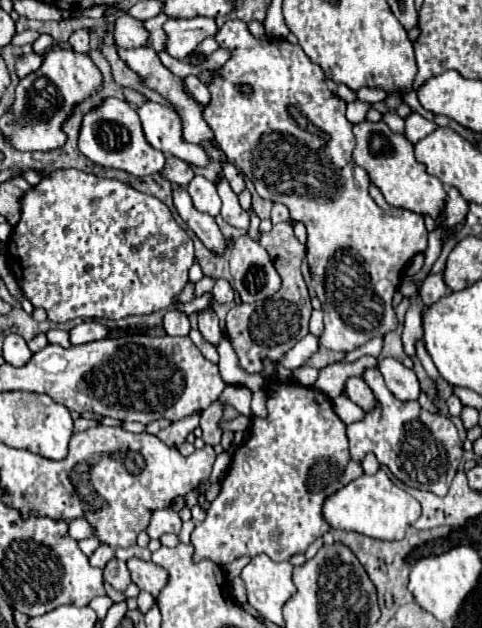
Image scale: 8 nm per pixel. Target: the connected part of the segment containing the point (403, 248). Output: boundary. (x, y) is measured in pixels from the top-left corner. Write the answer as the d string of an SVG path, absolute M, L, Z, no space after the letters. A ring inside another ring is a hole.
M227 20L223 24L223 28L217 32L217 42L221 48L229 48L231 50L231 58L229 62L217 70L217 76L213 78L213 82L209 84L209 92L211 92L211 104L203 108L203 118L205 122L211 126L221 150L225 152L227 160L235 162L241 172L255 184L255 190L261 198L265 200L271 200L271 202L281 202L289 208L289 214L291 214L291 220L293 222L303 222L305 228L307 228L307 262L309 262L309 270L311 270L311 278L313 278L313 288L317 292L317 298L321 300L321 306L323 306L323 312L325 312L325 330L323 334L319 336L319 344L329 348L329 350L337 350L337 352L351 352L359 346L363 346L365 342L369 342L371 338L375 336L385 336L387 332L395 330L397 326L397 318L395 318L395 310L391 306L391 300L393 300L393 294L397 292L399 288L399 282L401 282L401 272L403 268L409 264L409 260L417 254L417 252L425 252L427 250L427 228L425 228L425 222L423 222L423 216L421 214L415 214L411 210L403 210L403 208L389 208L389 210L381 210L375 200L369 196L369 174L359 168L353 158L351 158L351 152L355 148L355 138L353 138L353 132L351 132L351 122L347 120L345 116L345 110L347 110L347 102L343 98L339 98L335 92L331 92L325 84L325 74L321 70L321 66L317 66L315 62L309 60L309 56L301 50L301 46L297 44L291 44L287 40L275 40L275 38L261 38L257 40L249 30L247 30L247 24L241 22L241 20ZM237 82L245 82L245 84L251 84L253 86L253 96L251 98L243 98L241 92L233 86Z

